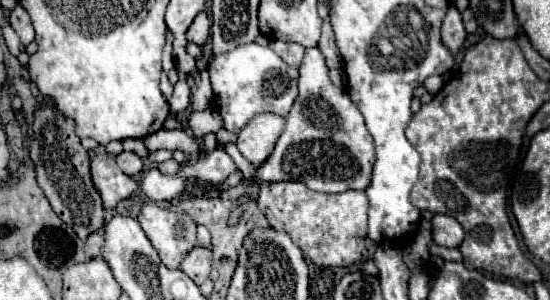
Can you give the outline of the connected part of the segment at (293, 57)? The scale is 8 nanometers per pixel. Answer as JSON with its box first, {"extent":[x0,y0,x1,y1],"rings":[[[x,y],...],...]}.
{"extent":[269,40,305,66],"rings":[[[273,40],[269,42],[269,46],[289,64],[289,66],[299,66],[301,64],[301,58],[305,54],[305,48],[301,44],[295,44],[295,42],[281,42],[281,40]]]}

